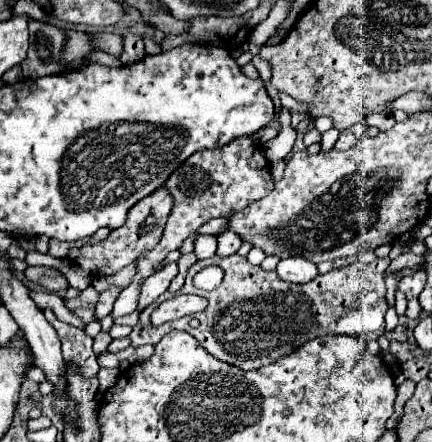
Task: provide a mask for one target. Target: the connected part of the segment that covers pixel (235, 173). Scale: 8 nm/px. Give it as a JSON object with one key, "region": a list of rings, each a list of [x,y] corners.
{"region":[[[250,136],[236,138],[224,148],[204,150],[188,158],[178,170],[174,170],[174,174],[166,182],[166,190],[174,196],[174,208],[172,214],[168,216],[162,240],[136,260],[136,276],[114,302],[112,318],[136,310],[136,302],[140,296],[140,282],[144,282],[144,278],[154,274],[158,262],[162,262],[162,258],[168,252],[178,250],[182,240],[194,234],[204,222],[208,222],[210,218],[230,218],[234,212],[240,212],[248,204],[264,198],[272,188],[274,188],[274,176],[270,172],[270,164],[264,158],[262,148]]]}

